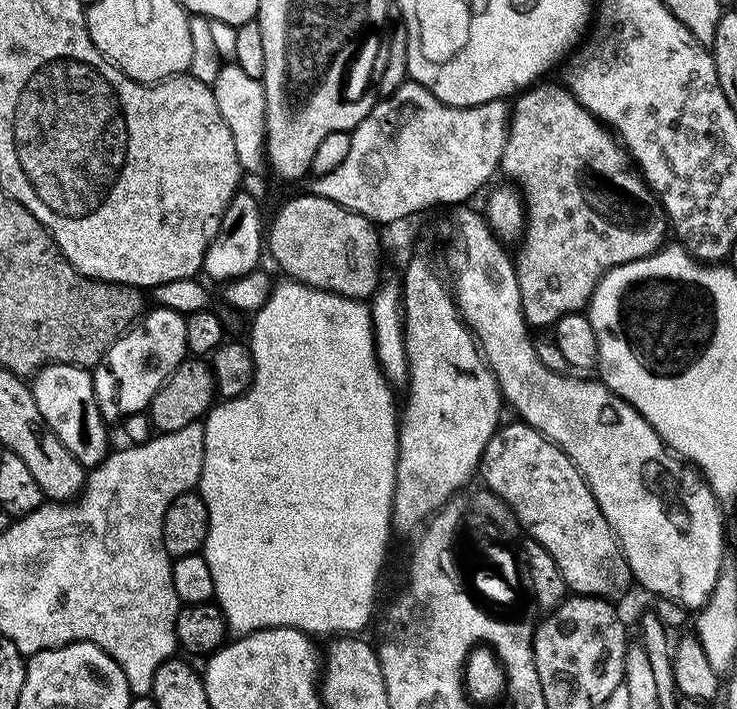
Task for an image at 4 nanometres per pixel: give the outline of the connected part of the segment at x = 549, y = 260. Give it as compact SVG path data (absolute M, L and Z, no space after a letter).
M537 83L527 90L521 91L511 101L510 115L508 117L508 137L502 150L499 171L504 172L505 181L511 182L523 197L525 222L522 239L519 241L520 253L515 253L516 277L520 287L522 298L522 310L524 311L524 323L533 329L555 325L563 316L579 313L589 307L589 300L595 294L596 284L609 270L622 266L624 263L634 262L636 259L644 259L654 255L665 243L664 235L669 235L670 225L664 215L664 209L654 199L654 193L644 182L644 177L634 167L634 161L628 155L623 144L605 125L596 117L589 114L583 106L572 97L567 87L556 84Z

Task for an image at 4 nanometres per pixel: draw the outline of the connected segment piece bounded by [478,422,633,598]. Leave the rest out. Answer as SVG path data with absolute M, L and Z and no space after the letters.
M523 422L516 424L501 423L496 433L486 442L484 457L480 460L479 479L484 479L487 491L492 492L510 509L515 523L528 531L527 535L542 545L558 562L562 578L566 578L569 589L581 596L603 596L617 598L633 583L632 571L628 559L616 541L611 526L606 522L594 494L582 474L576 469L576 463L554 442L550 442L538 430Z

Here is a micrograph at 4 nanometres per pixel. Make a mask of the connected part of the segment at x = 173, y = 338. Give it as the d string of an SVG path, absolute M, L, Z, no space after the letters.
M159 306L152 309L106 350L106 354L91 369L94 394L105 421L119 416L129 418L143 413L167 382L169 376L186 359L186 316Z

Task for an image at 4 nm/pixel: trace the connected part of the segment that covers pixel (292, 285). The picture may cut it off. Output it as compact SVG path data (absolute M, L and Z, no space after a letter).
M284 278L273 287L268 301L251 317L252 361L256 369L252 384L242 396L217 403L203 417L204 461L198 485L198 495L206 502L208 533L202 549L204 560L214 574L215 603L228 620L232 634L260 632L263 628L297 628L313 637L335 637L337 634L360 634L372 616L376 604L376 583L388 556L388 539L394 533L392 499L396 493L396 459L400 456L398 435L398 404L392 401L392 388L376 361L376 336L372 314L367 303L339 296L337 292L324 292L309 284L299 284Z

